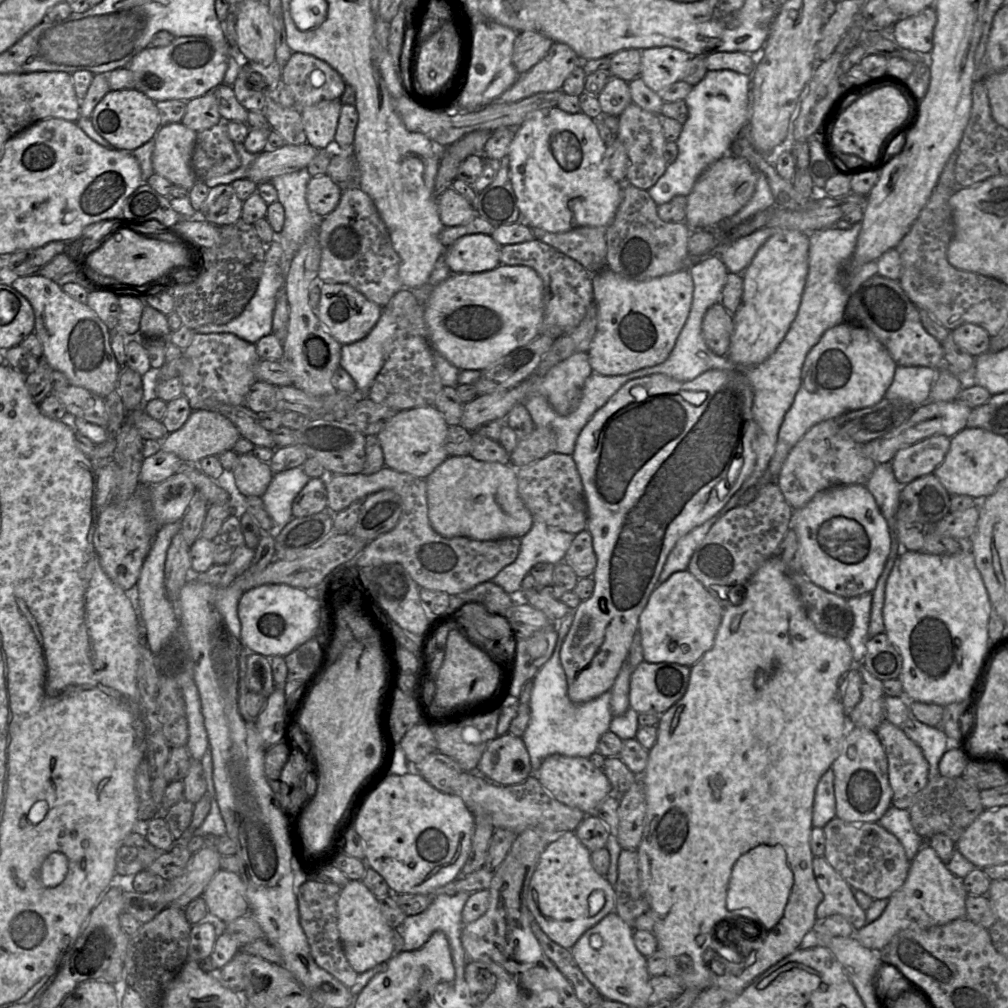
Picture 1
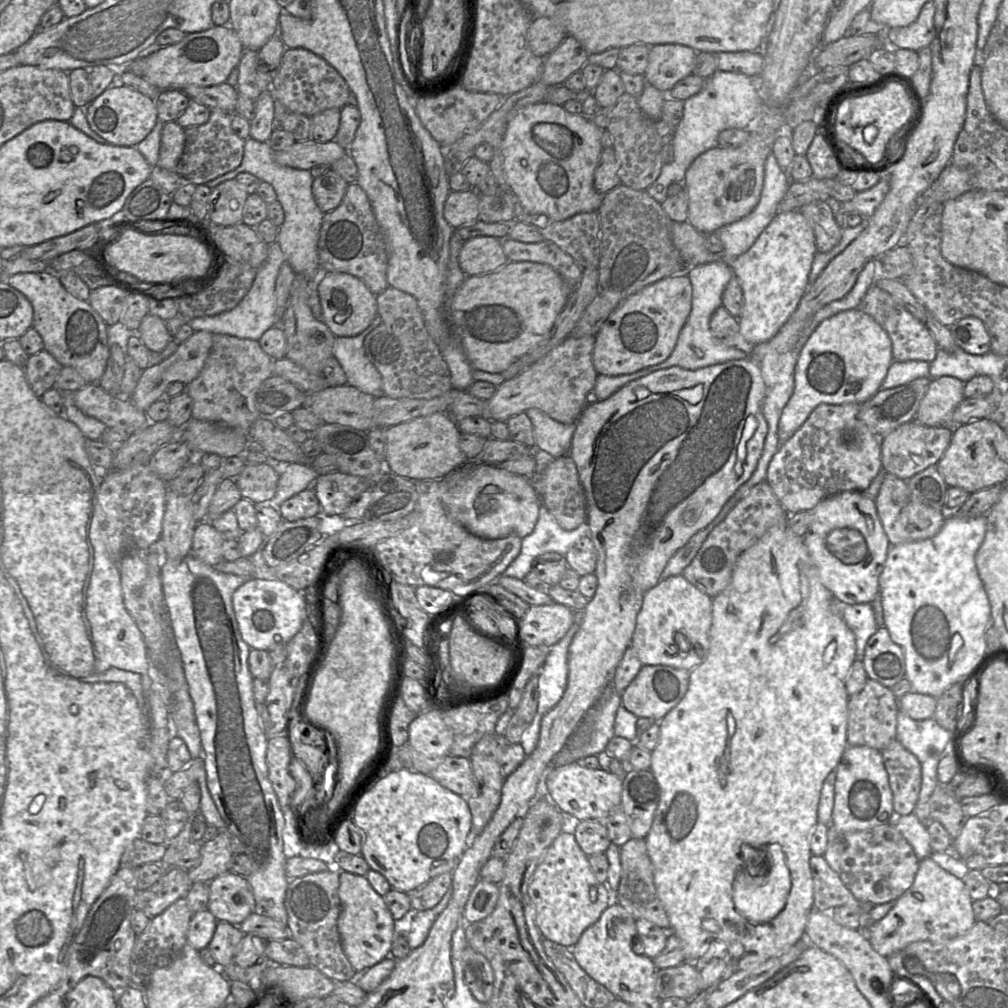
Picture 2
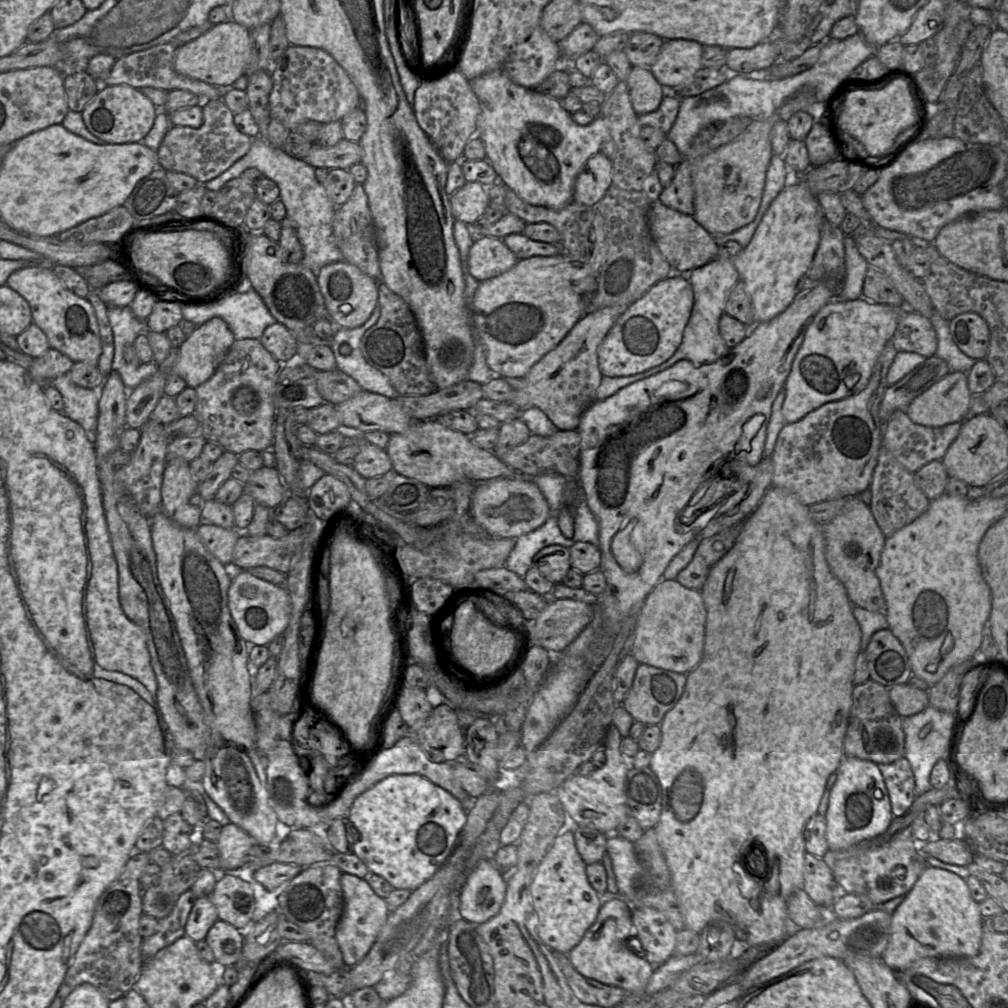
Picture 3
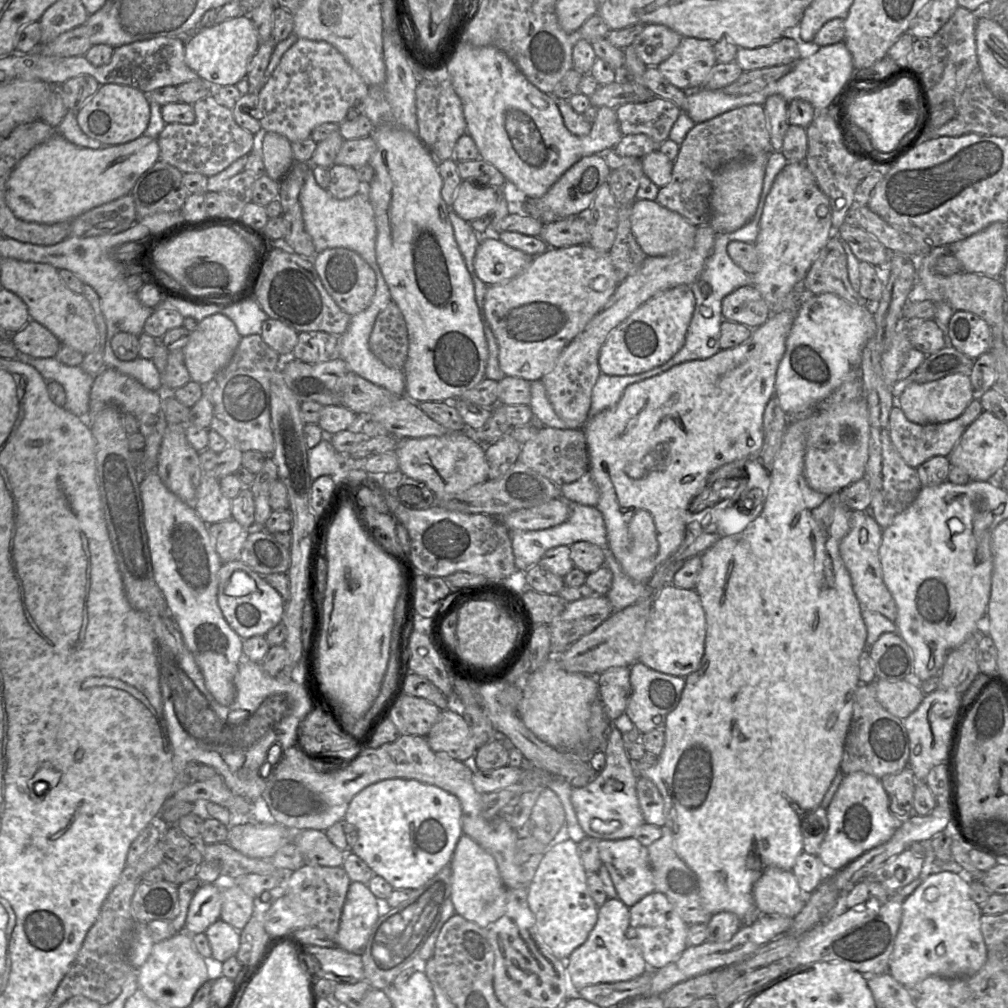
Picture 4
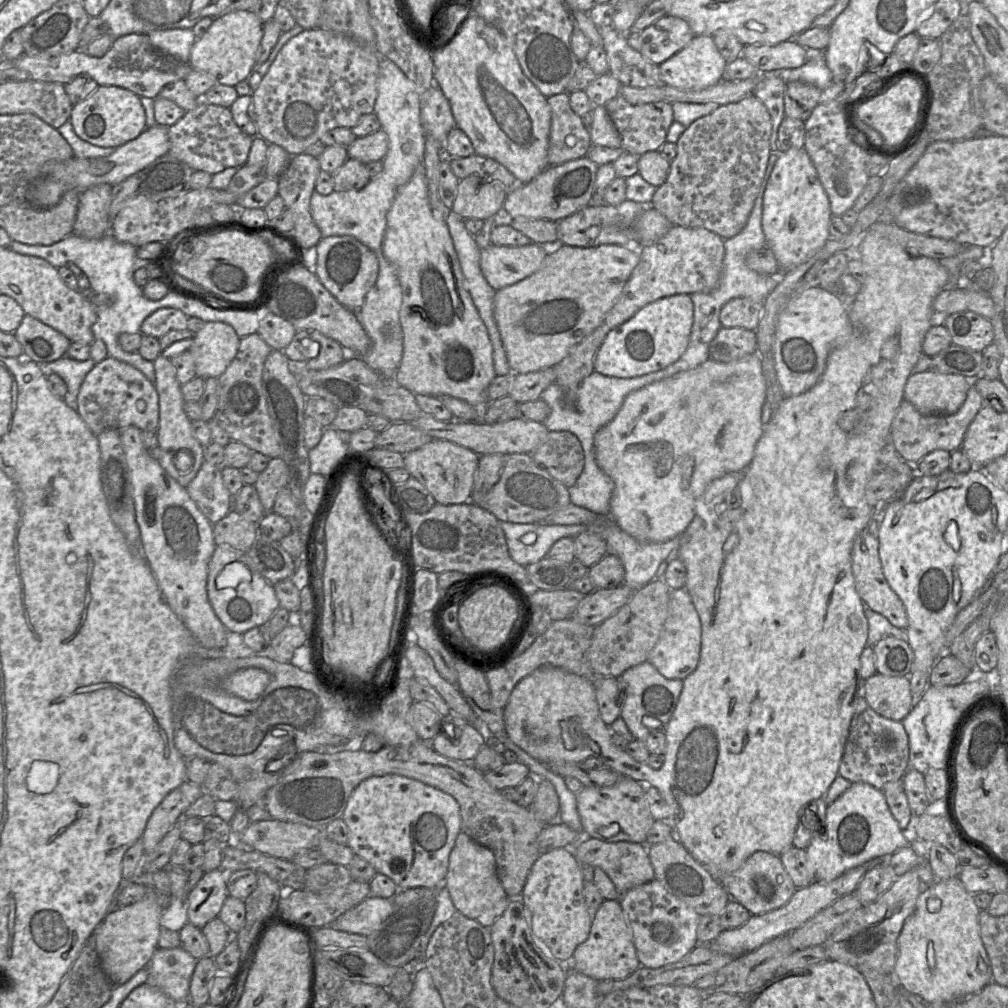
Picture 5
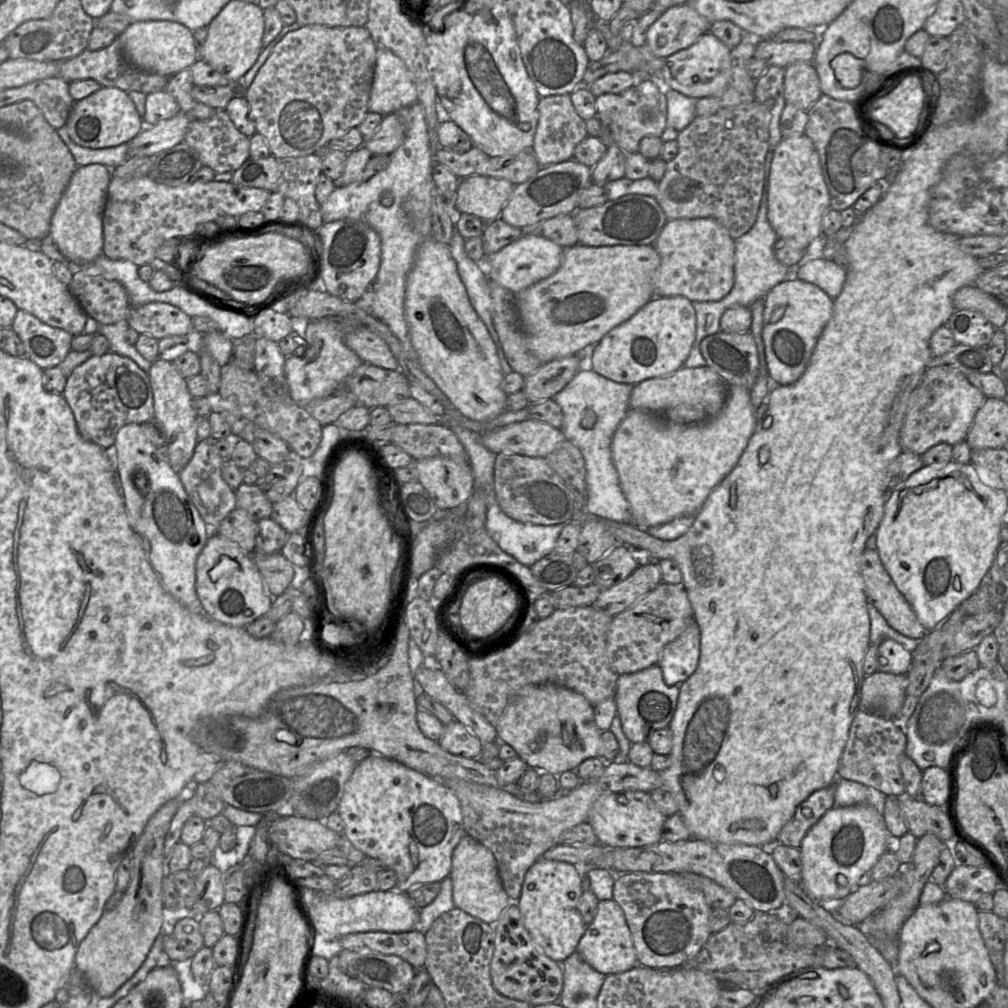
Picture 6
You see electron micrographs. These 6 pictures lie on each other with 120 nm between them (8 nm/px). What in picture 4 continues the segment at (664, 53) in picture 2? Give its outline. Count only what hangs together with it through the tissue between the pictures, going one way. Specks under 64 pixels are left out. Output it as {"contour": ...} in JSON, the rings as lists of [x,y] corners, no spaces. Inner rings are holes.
{"contour":[[[683,38],[673,54],[657,68],[672,85],[690,92],[702,89],[702,84],[716,64],[713,42],[697,38]]]}

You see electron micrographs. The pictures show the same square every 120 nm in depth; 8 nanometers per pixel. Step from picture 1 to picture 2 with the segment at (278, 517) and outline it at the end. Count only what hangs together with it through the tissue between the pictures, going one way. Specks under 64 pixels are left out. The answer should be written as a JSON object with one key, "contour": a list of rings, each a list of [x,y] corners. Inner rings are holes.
{"contour":[[[290,463],[280,466],[280,476],[271,503],[277,508],[283,502],[311,487],[318,473],[306,463]]]}

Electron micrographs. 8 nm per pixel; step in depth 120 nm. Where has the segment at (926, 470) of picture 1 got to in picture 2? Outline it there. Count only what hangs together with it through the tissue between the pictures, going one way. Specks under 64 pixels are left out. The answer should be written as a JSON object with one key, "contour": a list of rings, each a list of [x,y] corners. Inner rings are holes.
{"contour":[[[909,421],[882,437],[881,460],[883,472],[908,480],[929,466],[937,465],[948,448],[954,426],[925,426],[917,421]]]}

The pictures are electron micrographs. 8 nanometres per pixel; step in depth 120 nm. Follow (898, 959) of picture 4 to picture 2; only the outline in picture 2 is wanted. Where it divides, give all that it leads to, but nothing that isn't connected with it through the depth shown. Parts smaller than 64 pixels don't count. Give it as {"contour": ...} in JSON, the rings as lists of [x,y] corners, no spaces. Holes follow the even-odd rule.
{"contour":[[[929,856],[920,860],[912,885],[895,900],[885,917],[869,924],[865,934],[873,949],[884,957],[889,957],[916,941],[945,941],[967,933],[975,924],[972,902],[963,880],[944,870]]]}

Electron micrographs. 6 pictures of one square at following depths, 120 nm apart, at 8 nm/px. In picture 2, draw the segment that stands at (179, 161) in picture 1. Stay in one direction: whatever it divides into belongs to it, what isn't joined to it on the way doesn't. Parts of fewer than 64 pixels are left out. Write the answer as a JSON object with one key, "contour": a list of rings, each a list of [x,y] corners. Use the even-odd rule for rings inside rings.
{"contour":[[[176,121],[164,124],[161,135],[158,165],[176,172],[185,147],[185,129]]]}

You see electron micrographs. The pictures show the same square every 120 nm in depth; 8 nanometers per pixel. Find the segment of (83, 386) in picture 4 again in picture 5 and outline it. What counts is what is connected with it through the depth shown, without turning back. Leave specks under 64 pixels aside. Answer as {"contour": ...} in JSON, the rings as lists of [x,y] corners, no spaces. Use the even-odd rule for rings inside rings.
{"contour":[[[65,355],[56,361],[37,365],[40,367],[41,371],[45,373],[45,377],[47,373],[58,374],[67,385],[67,399],[70,399],[71,402],[75,402],[81,384],[95,364],[96,363],[91,358],[78,361]]]}

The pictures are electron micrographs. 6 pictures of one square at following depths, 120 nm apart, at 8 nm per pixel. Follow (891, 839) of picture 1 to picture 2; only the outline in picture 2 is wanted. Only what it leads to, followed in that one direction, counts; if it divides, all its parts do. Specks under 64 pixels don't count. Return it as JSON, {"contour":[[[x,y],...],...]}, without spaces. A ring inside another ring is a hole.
{"contour":[[[893,821],[861,831],[841,831],[828,825],[823,857],[859,902],[874,905],[897,900],[912,885],[920,862],[909,842],[893,826]]]}

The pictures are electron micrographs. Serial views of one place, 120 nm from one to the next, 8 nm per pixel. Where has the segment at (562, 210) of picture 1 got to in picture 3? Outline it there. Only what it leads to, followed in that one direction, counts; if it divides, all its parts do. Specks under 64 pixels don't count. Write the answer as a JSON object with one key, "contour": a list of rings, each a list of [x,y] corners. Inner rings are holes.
{"contour":[[[502,71],[485,73],[470,80],[469,84],[480,105],[475,136],[483,141],[486,160],[497,173],[499,181],[532,205],[560,209],[571,203],[577,175],[587,160],[600,152],[603,141],[611,137],[603,117],[596,117],[586,126],[578,125],[564,109],[562,100],[517,85]]]}

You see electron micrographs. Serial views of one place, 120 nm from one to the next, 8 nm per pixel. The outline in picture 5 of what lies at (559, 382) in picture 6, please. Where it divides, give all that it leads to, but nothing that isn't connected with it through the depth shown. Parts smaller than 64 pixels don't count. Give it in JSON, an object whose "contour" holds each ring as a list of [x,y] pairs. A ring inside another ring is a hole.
{"contour":[[[550,367],[539,371],[514,374],[508,395],[517,403],[540,399],[542,392],[555,383],[555,368]]]}

